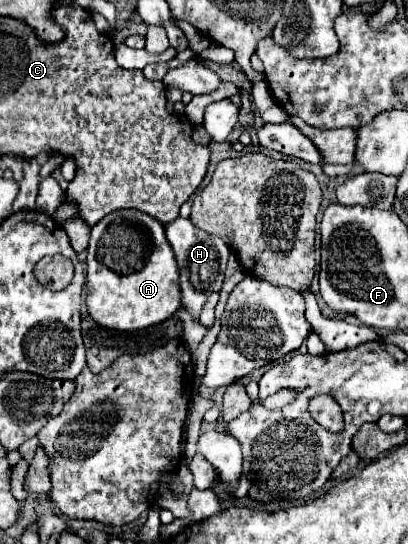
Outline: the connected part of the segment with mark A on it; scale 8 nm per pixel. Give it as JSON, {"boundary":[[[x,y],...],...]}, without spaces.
{"boundary":[[[116,210],[94,228],[86,258],[86,306],[94,322],[112,330],[142,330],[180,308],[178,264],[158,220],[140,210]]]}

